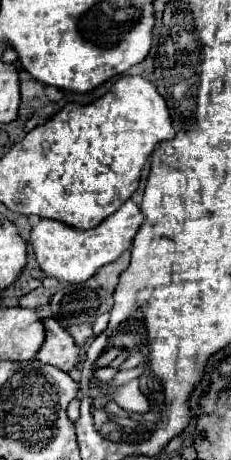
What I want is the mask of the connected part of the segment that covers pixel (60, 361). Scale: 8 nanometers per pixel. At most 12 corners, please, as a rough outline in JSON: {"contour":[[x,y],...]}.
{"contour":[[43,318],[45,342],[35,358],[71,372],[81,350],[55,318]]}

